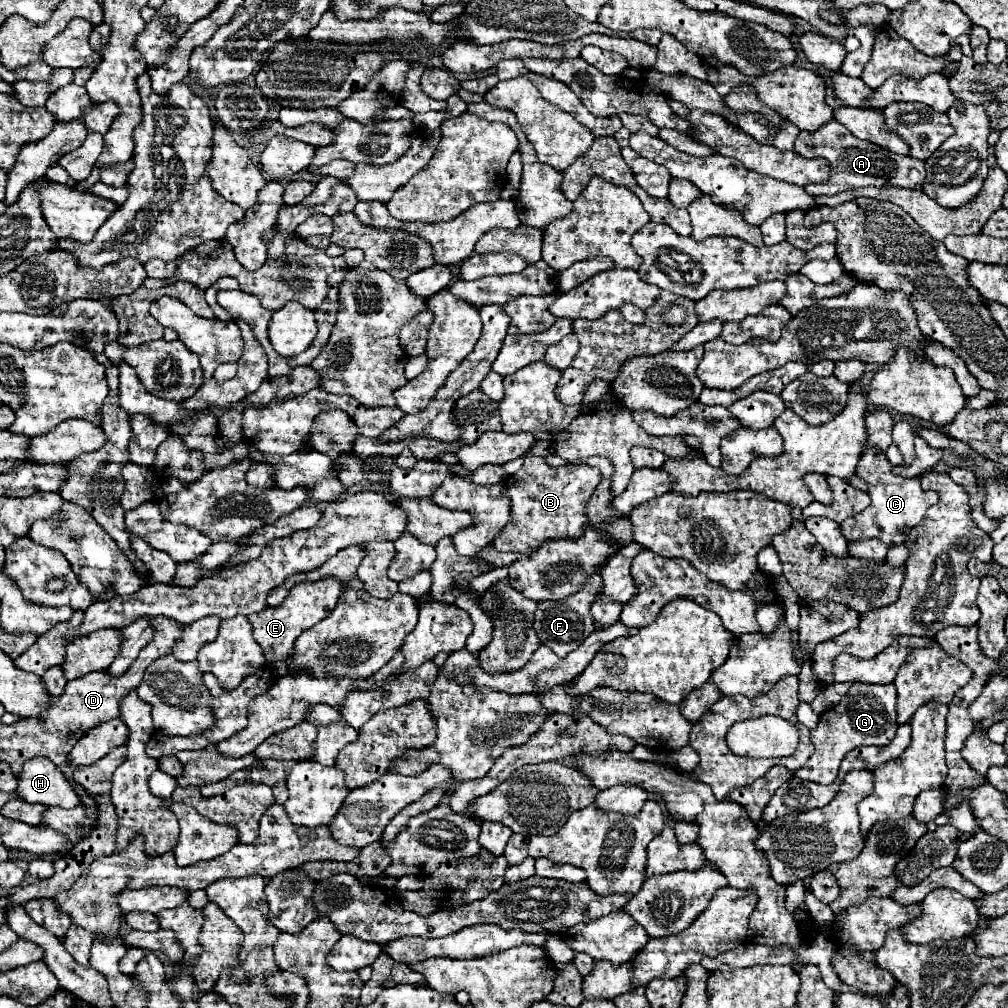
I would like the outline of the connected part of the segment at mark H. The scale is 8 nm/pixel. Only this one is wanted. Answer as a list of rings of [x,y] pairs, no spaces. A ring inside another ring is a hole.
[[[33,758],[23,764],[23,770],[17,776],[17,794],[29,804],[43,804],[47,808],[79,806],[71,782],[49,758]]]

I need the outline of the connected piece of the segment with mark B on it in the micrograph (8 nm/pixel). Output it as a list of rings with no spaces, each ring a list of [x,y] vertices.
[[[525,456],[523,466],[509,478],[511,518],[509,524],[497,534],[493,546],[501,552],[519,552],[529,556],[545,540],[581,538],[589,518],[585,516],[585,504],[593,494],[593,488],[601,482],[601,472],[587,464],[563,464],[553,468],[539,456]]]

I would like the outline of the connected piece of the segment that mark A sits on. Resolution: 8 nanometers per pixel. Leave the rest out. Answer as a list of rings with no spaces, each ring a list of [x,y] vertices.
[[[837,120],[827,122],[817,132],[801,132],[795,142],[795,152],[805,158],[825,158],[831,168],[831,178],[825,184],[809,184],[807,192],[811,196],[821,194],[839,194],[853,188],[863,186],[901,186],[901,188],[921,188],[925,180],[925,166],[921,160],[913,160],[911,156],[897,156],[885,148],[879,148],[871,142],[863,142],[851,136],[851,132],[839,124]]]

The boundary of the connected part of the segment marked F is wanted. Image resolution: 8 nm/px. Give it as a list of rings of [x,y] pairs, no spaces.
[[[597,568],[597,572],[587,580],[585,588],[581,588],[581,592],[575,592],[573,596],[569,596],[565,600],[539,602],[537,612],[533,616],[533,628],[535,628],[541,644],[551,648],[561,658],[565,658],[569,652],[573,652],[591,632],[597,630],[589,608],[599,592],[601,592],[601,568]]]

